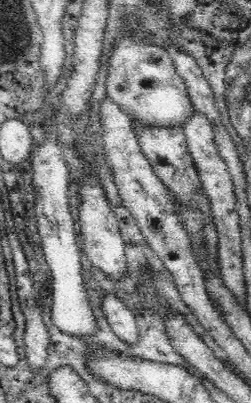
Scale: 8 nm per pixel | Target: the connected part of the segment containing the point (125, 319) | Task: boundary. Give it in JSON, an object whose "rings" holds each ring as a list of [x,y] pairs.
{"rings":[[[115,295],[102,297],[101,309],[103,314],[119,340],[129,346],[137,344],[139,329],[134,314]]]}

